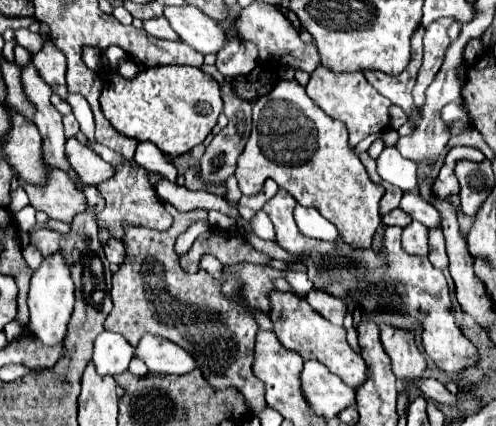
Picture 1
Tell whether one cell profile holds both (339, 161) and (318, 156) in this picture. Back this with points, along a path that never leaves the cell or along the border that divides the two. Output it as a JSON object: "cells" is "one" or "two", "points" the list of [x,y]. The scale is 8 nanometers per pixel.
{"cells":"one","points":[[329,154]]}

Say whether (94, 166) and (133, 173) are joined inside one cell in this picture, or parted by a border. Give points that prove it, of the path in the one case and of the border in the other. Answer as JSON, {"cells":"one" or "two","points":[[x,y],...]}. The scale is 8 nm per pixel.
{"cells":"two","points":[[97,185],[107,181],[108,179],[111,179],[112,175],[115,173],[115,167]]}

